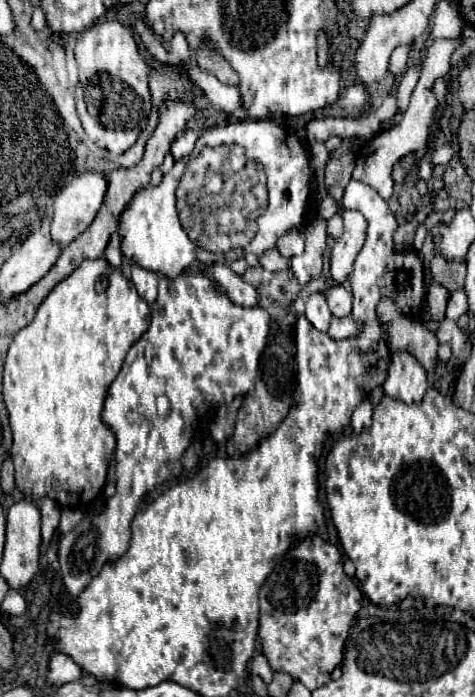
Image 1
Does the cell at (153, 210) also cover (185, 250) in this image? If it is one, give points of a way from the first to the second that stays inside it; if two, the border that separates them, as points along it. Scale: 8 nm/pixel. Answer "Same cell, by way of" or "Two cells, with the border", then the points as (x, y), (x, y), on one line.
Same cell, by way of (153, 220)

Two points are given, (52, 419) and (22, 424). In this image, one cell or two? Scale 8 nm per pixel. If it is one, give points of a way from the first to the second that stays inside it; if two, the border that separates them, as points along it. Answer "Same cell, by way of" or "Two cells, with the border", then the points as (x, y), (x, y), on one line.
Same cell, by way of (37, 416)

